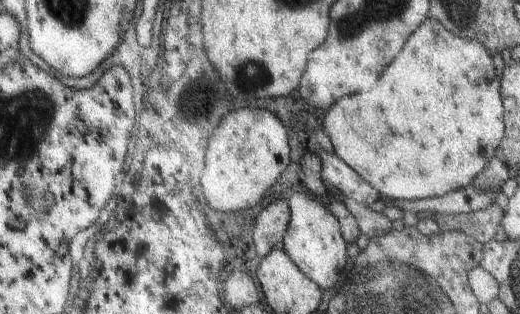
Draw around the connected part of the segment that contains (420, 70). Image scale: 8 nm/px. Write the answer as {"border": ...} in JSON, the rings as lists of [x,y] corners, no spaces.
{"border":[[[426,18],[413,31],[413,34],[410,34],[409,38],[405,40],[401,52],[379,74],[377,82],[367,92],[349,94],[349,96],[344,96],[333,102],[327,110],[322,111],[319,126],[322,127],[331,142],[332,153],[351,168],[351,170],[354,170],[380,196],[389,199],[413,200],[439,197],[471,184],[473,178],[483,170],[483,166],[488,164],[489,160],[493,158],[493,154],[501,138],[503,138],[504,123],[502,113],[500,79],[496,76],[492,56],[488,54],[487,50],[477,40],[460,38],[446,30],[441,23]]]}

